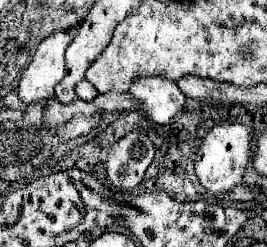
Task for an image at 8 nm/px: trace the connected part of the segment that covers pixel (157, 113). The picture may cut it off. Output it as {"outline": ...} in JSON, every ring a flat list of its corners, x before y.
{"outline":[[137,78,129,92,143,102,151,120,163,126,171,124,185,106,185,94,173,80,167,78]]}

